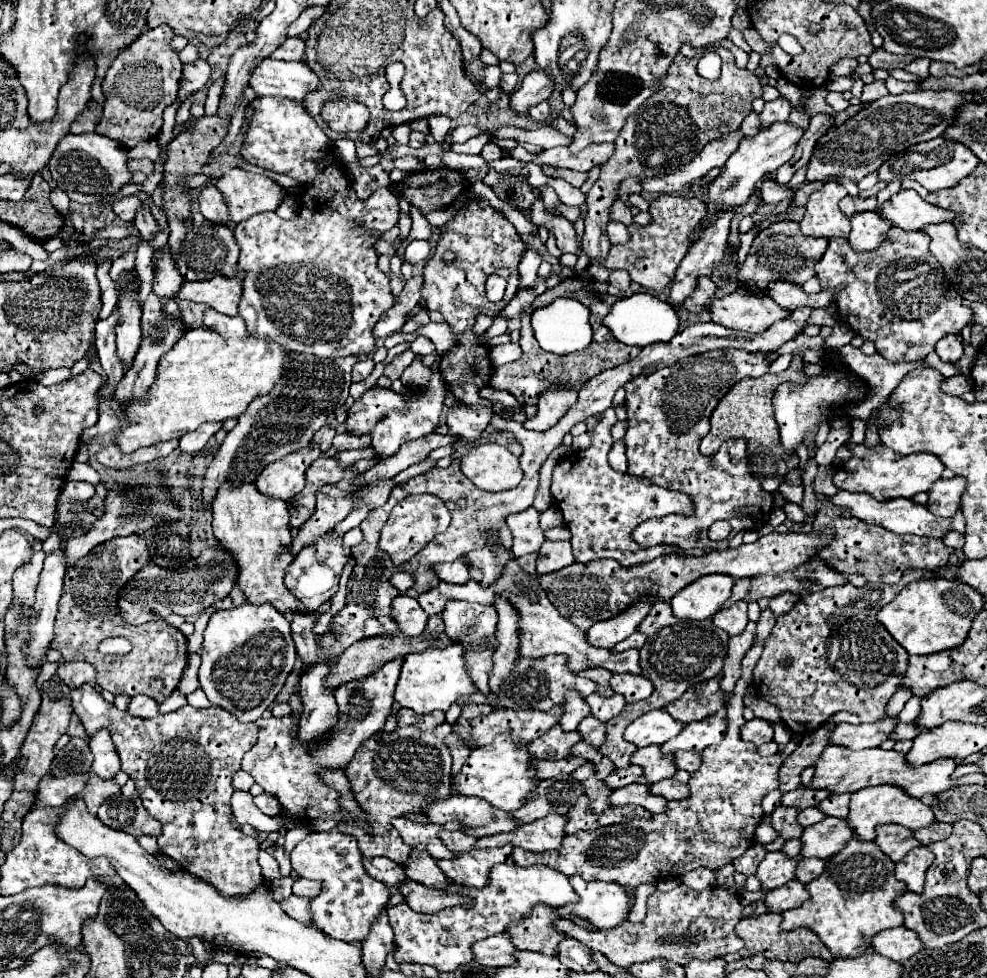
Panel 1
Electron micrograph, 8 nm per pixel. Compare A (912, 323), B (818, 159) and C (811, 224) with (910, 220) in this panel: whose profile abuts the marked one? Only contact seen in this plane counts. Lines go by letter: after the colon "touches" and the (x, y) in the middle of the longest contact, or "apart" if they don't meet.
A: touches (906, 229)
B: apart
C: apart

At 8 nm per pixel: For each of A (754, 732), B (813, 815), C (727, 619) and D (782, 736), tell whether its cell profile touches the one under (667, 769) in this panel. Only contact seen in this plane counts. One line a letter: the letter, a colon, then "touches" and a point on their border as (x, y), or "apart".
A: apart
B: apart
C: apart
D: apart

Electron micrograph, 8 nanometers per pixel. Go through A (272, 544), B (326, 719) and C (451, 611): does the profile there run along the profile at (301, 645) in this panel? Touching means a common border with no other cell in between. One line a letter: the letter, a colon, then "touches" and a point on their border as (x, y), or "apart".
A: touches (297, 611)
B: touches (312, 663)
C: apart

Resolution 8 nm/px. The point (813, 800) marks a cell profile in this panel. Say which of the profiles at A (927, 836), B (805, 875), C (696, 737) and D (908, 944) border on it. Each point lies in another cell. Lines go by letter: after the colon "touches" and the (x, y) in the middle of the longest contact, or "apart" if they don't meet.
A: apart
B: apart
C: apart
D: apart

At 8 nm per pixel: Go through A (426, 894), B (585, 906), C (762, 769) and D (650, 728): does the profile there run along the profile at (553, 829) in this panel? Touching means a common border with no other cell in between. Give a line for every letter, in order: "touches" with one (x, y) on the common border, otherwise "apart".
A: apart
B: apart
C: touches (543, 850)
D: apart

